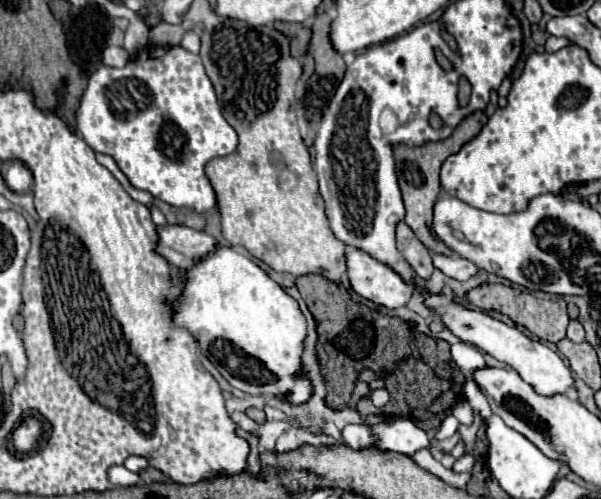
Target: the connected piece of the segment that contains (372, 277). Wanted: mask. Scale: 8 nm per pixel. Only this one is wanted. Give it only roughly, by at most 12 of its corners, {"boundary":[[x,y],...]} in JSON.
{"boundary":[[347,248],[351,288],[385,308],[413,296],[397,272],[357,248]]}

